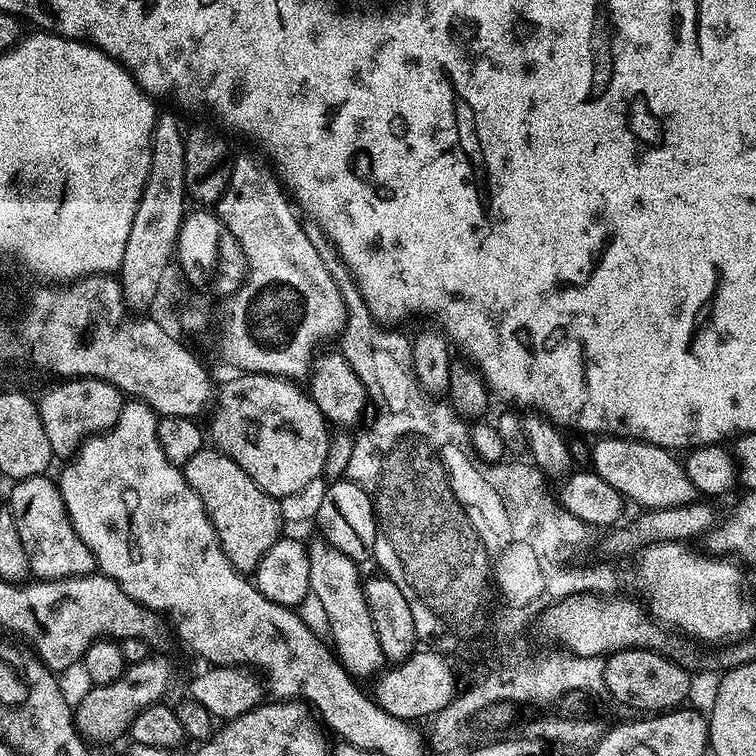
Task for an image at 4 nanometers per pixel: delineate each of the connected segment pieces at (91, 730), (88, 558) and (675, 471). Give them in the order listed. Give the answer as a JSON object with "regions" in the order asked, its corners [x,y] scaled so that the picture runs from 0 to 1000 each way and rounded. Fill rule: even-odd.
{"regions":[[[[202,866],[200,870],[189,873],[188,876],[183,876],[181,878],[172,878],[168,880],[164,885],[163,894],[159,896],[159,898],[152,899],[148,905],[128,905],[126,907],[118,909],[118,915],[112,918],[111,922],[106,926],[106,933],[102,930],[98,937],[98,951],[101,954],[101,967],[106,970],[107,974],[111,975],[112,980],[123,981],[122,979],[128,979],[130,983],[138,984],[142,981],[142,979],[148,979],[152,976],[152,974],[159,974],[171,967],[175,962],[175,956],[177,955],[177,950],[181,944],[184,944],[190,937],[197,937],[201,931],[210,931],[213,927],[218,925],[217,922],[217,914],[222,910],[222,898],[228,894],[228,884],[225,880],[221,878],[220,874],[216,873],[214,869]]],[[[67,628],[41,630],[15,642],[19,690],[24,710],[38,733],[41,761],[54,767],[86,767],[94,762],[120,762],[128,755],[127,739],[95,694],[79,642]]],[[[800,575],[783,593],[782,623],[790,624],[807,643],[812,643],[827,663],[848,667],[852,675],[865,672],[890,672],[903,667],[914,667],[922,660],[923,649],[918,638],[910,631],[910,620],[903,612],[893,608],[890,599],[856,582],[833,582]]]]}

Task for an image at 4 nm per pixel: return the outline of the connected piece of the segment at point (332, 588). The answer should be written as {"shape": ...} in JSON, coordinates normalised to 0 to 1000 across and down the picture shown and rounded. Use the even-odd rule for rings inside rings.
{"shape":[[[427,712],[414,713],[406,726],[410,738],[411,787],[415,794],[418,788],[430,817],[434,819],[434,836],[439,840],[437,852],[446,873],[468,897],[492,893],[496,896],[507,890],[511,874],[505,865],[505,853],[500,849],[500,839],[495,833],[495,817],[489,812],[487,794],[481,790],[478,747],[458,738],[452,728],[447,728]]]}

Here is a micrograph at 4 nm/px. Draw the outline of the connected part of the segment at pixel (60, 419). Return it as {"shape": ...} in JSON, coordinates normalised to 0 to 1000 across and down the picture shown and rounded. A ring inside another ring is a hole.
{"shape":[[[90,500],[83,505],[74,505],[69,515],[60,521],[58,525],[52,525],[50,538],[53,552],[56,553],[56,563],[61,563],[61,579],[66,579],[66,595],[70,604],[94,606],[106,595],[106,589],[116,581],[118,577],[128,575],[134,571],[142,571],[156,558],[159,544],[163,542],[167,533],[164,520],[146,505],[139,503],[123,503],[120,500]]]}

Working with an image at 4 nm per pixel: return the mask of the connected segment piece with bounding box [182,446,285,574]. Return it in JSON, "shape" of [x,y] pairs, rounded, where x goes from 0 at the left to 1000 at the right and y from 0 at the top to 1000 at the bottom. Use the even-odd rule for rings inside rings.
{"shape":[[[271,590],[241,616],[246,638],[262,653],[270,665],[272,680],[286,702],[288,717],[311,749],[312,755],[324,759],[337,758],[339,750],[347,743],[352,728],[372,713],[377,687],[370,679],[372,663],[364,656],[352,653],[315,616],[315,611],[280,590]]]}

